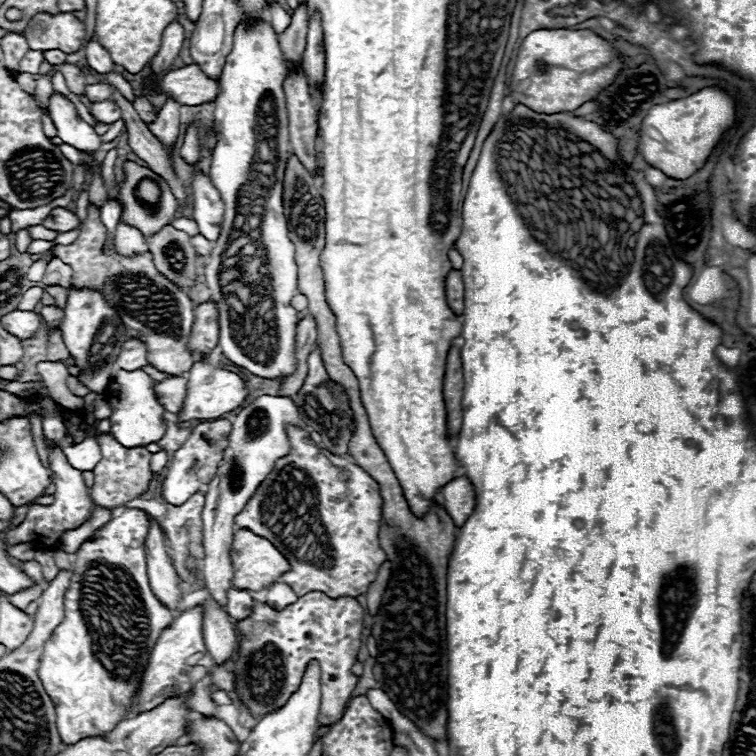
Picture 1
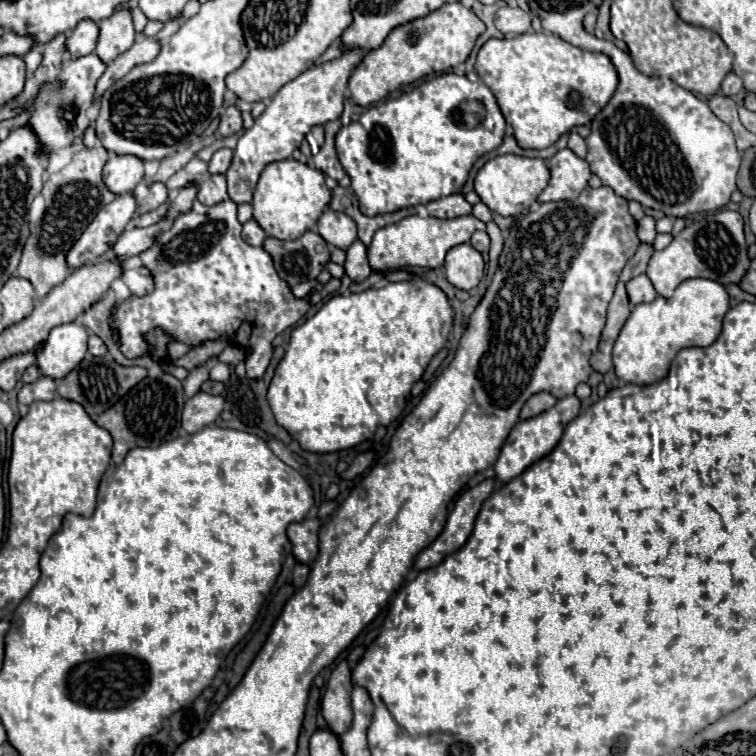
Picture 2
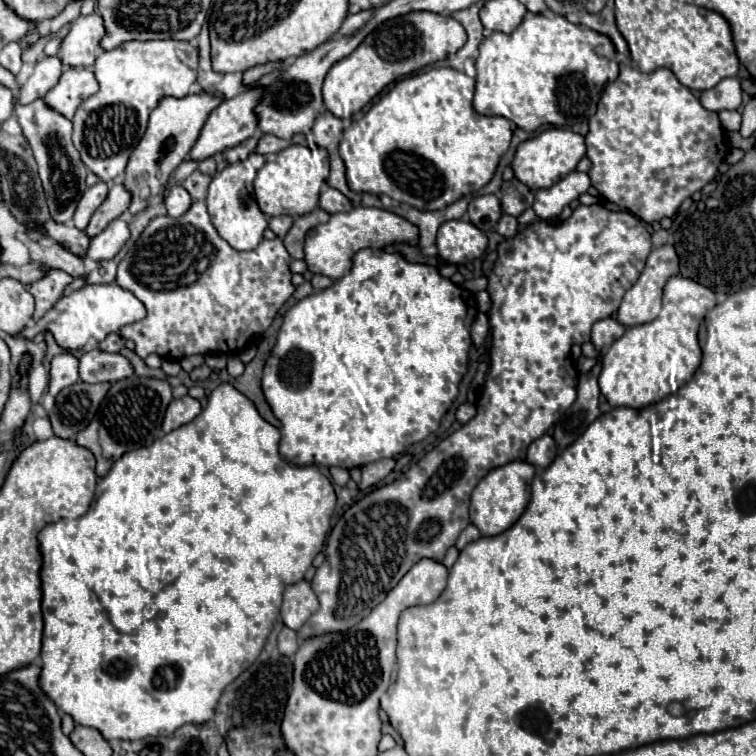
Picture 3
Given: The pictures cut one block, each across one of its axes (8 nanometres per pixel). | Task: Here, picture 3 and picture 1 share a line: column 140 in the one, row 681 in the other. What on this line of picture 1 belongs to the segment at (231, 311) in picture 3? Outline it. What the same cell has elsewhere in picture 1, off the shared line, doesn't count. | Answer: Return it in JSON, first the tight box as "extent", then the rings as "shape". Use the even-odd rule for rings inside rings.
{"extent":[234,592,364,726],"shape":[[[310,592],[300,596],[294,604],[286,606],[284,610],[274,610],[264,602],[254,600],[252,614],[244,620],[236,620],[236,626],[242,634],[238,642],[238,652],[234,660],[234,688],[236,694],[240,696],[242,704],[250,710],[252,716],[264,718],[266,714],[282,708],[288,698],[300,688],[302,676],[312,660],[320,664],[320,684],[322,684],[322,704],[320,704],[320,714],[318,714],[318,724],[320,726],[332,726],[334,722],[340,722],[344,712],[346,712],[346,702],[350,700],[358,676],[352,674],[352,664],[360,648],[360,636],[362,636],[362,616],[364,610],[358,604],[356,598],[344,596],[344,598],[330,598],[322,592]]]}

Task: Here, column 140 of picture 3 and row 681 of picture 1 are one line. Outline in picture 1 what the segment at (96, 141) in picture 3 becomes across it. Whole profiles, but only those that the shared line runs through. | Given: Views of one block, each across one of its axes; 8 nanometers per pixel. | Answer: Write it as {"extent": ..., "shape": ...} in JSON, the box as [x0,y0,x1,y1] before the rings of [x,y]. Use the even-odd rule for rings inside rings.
{"extent":[38,508,174,744],"shape":[[[124,508],[118,516],[112,516],[98,528],[76,552],[76,562],[70,568],[70,586],[64,596],[64,620],[46,640],[38,668],[42,686],[54,704],[58,734],[64,744],[74,744],[86,736],[104,736],[114,724],[128,716],[126,704],[130,702],[134,688],[138,688],[138,676],[142,676],[162,628],[170,626],[174,620],[148,584],[144,554],[148,528],[150,522],[142,510]]]}

